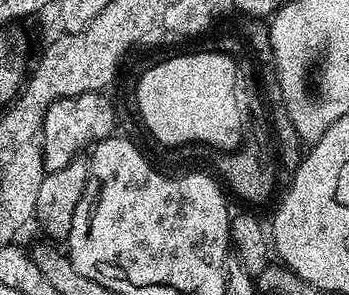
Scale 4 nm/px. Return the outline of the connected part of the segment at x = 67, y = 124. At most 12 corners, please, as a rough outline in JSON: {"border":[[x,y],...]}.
{"border":[[101,92],[57,100],[41,127],[46,172],[114,135]]}

